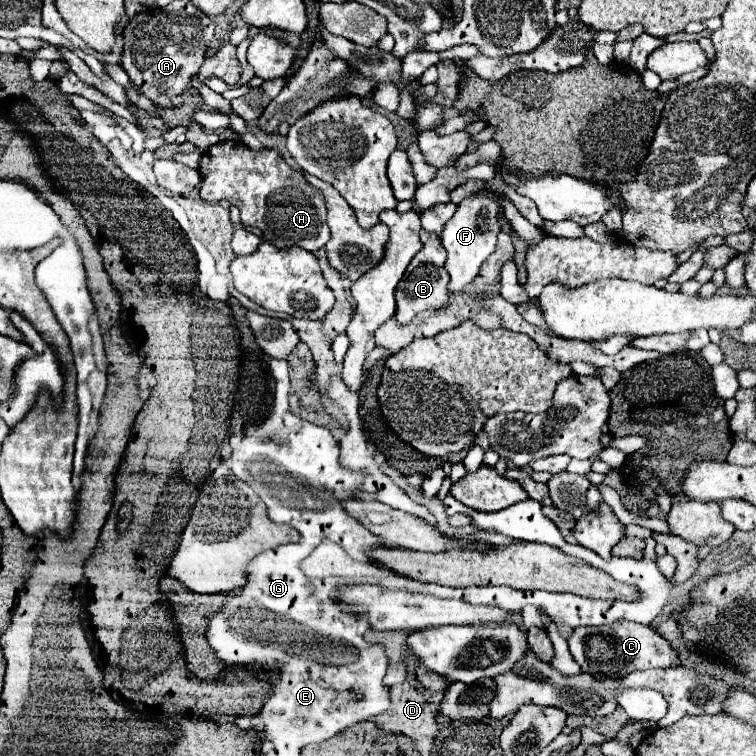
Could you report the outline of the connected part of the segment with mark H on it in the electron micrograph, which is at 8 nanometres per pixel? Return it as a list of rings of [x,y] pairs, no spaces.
[[[219,142],[203,154],[199,172],[203,178],[201,198],[207,202],[227,198],[241,210],[245,226],[255,226],[263,232],[263,242],[271,242],[277,248],[299,246],[307,252],[315,252],[327,244],[331,234],[323,196],[301,174],[295,174],[275,150],[253,152],[237,142]]]

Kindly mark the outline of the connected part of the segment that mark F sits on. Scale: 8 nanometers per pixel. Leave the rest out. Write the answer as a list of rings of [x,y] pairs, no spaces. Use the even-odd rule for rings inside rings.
[[[479,192],[479,194],[471,194],[469,198],[465,198],[459,206],[455,216],[445,224],[443,228],[443,246],[447,250],[447,262],[445,268],[451,276],[449,280],[449,288],[451,290],[461,290],[463,286],[467,286],[469,282],[475,280],[481,262],[495,252],[495,244],[497,244],[497,234],[501,232],[499,226],[499,204],[495,200],[493,194],[487,192]]]

